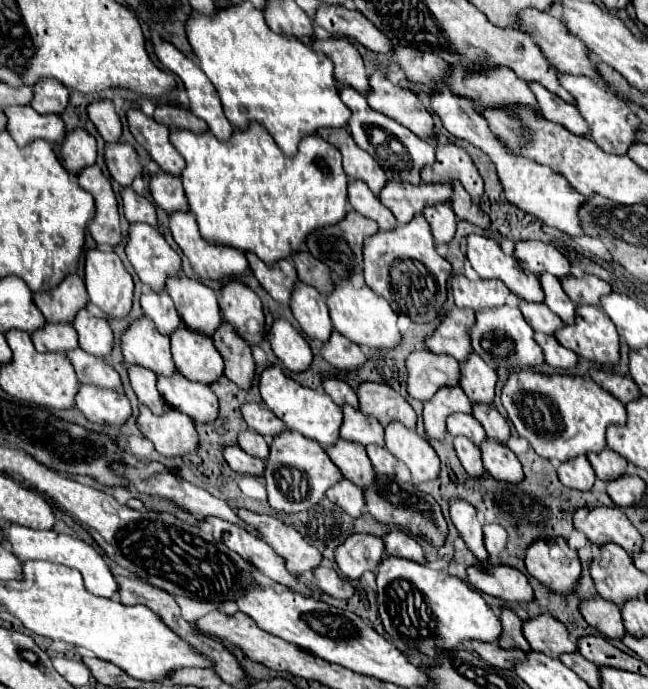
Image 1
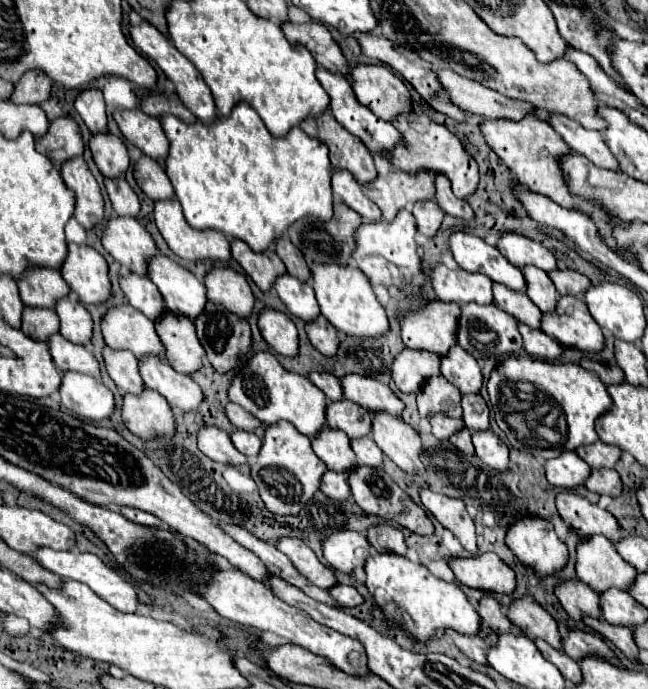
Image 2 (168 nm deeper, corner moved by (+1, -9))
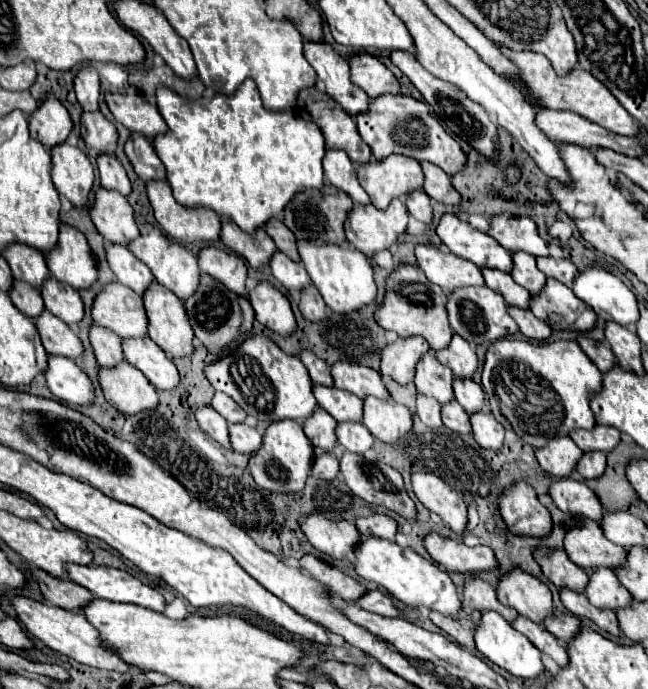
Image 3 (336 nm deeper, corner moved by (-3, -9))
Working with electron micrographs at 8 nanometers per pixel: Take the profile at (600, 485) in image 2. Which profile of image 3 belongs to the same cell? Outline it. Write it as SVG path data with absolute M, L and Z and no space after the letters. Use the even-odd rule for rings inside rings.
M584 454L576 466L576 470L584 476L584 478L600 478L602 472L606 470L606 456L604 454Z

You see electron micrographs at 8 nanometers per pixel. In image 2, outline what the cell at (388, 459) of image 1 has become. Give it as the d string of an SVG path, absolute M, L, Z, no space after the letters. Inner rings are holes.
M356 438L350 440L350 446L358 458L358 464L366 464L366 466L380 466L382 464L382 450L372 442L372 438Z

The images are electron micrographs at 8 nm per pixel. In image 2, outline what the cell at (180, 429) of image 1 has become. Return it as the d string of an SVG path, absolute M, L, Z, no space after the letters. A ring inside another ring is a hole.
M142 388L140 394L124 394L122 398L122 420L126 428L138 438L156 438L174 436L174 418L172 410L156 390Z

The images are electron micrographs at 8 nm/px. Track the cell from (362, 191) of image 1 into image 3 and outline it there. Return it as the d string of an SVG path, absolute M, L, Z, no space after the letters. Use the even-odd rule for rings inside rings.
M328 150L324 156L324 174L330 180L332 186L344 190L354 204L368 206L372 204L364 188L360 186L356 178L356 168L350 162L350 158L342 150Z

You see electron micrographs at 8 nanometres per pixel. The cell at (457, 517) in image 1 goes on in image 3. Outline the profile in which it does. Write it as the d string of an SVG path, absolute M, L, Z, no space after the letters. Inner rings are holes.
M414 474L412 476L412 490L416 498L434 514L438 514L456 534L464 534L468 524L466 504L456 490L450 490L434 474Z

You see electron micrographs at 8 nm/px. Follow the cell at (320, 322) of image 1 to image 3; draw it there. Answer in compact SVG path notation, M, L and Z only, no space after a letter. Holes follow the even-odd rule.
M276 252L270 260L270 270L274 278L288 290L288 292L302 292L312 284L306 268L300 262L292 262L282 252Z

